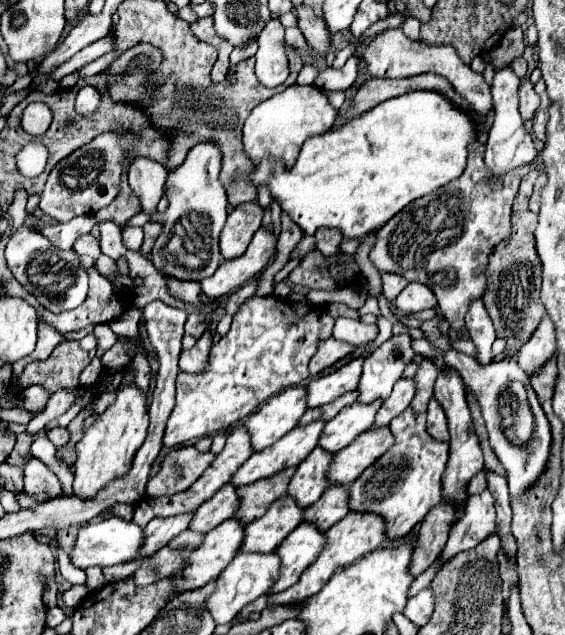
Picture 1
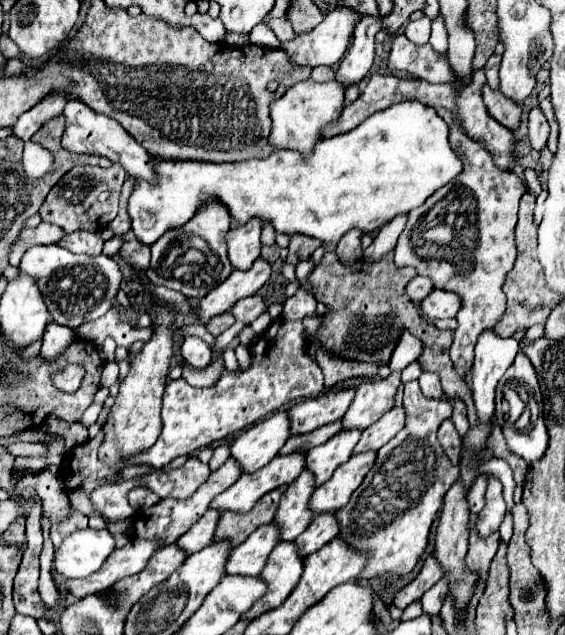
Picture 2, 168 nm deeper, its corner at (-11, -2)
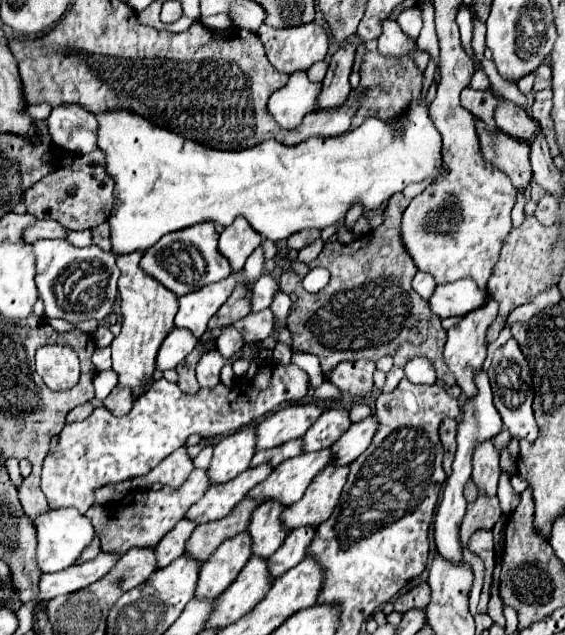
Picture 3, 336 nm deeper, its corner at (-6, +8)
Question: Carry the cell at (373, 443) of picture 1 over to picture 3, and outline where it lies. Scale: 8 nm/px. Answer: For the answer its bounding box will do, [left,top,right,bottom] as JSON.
[280,465,348,531]

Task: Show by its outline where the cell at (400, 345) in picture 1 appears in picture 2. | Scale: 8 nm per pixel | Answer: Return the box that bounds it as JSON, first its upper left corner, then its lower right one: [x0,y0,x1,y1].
[343,371,401,429]

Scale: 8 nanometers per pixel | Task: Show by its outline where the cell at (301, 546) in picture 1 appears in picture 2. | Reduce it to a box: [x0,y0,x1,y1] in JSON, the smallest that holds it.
[243,541,303,619]

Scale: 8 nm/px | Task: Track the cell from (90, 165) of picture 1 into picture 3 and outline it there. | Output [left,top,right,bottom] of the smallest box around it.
[24,149,114,231]

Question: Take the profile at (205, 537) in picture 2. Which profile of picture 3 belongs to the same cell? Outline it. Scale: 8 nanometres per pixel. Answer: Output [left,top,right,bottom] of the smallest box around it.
[154,519,196,569]

